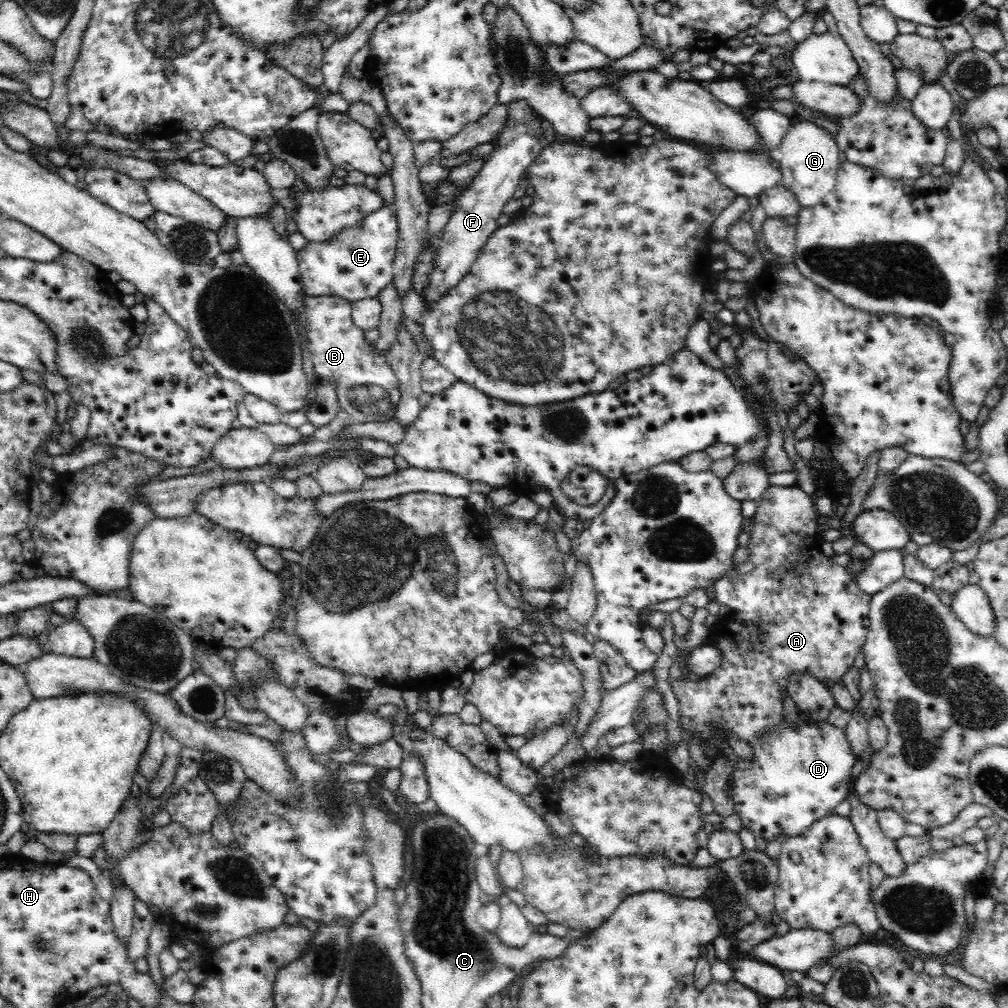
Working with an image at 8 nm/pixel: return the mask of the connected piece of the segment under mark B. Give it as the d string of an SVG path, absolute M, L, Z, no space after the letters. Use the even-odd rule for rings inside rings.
M304 295L304 327L301 330L309 342L314 374L319 380L328 379L334 385L339 408L348 413L351 422L384 422L395 416L400 398L398 377L388 364L385 351L373 348L375 343L366 340L364 331L355 325L351 312L352 302L345 298Z

